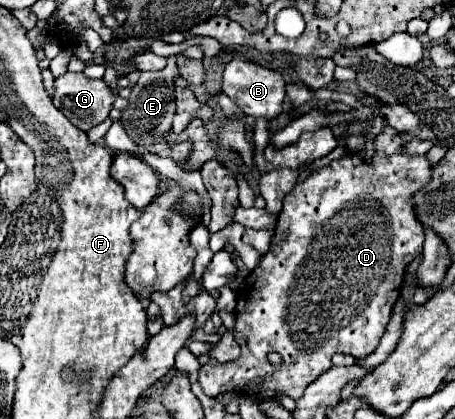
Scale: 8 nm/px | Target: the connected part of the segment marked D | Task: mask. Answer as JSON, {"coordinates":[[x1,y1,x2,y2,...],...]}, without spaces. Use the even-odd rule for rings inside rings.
{"coordinates":[[399,150,395,154,375,152,369,162,361,156,357,156,357,154,349,154,345,158,333,160,329,166,313,168,309,172,309,176,303,182,299,182,295,186,295,190,291,190,283,198,283,210,277,216,271,248,261,258,259,266,253,272,249,272,247,280,241,284,241,288,237,292,233,336,235,336,237,344,241,346,241,356,233,362,227,362,227,364,219,364,217,360,209,360,205,366,201,366,199,382,203,386,203,392,211,398,217,398,217,396,227,394,227,392,237,392,237,394,241,392,241,394,249,394,253,398,253,402,261,402,261,400,277,398,277,396,289,396,289,398,295,400,295,398,301,398,301,394,305,392,305,386,309,386,309,382,315,382,321,374,325,374,325,370,329,370,333,366,331,364,333,354,343,352,343,354,351,354,355,358,365,358,365,356,373,354,375,348,379,346,379,340,381,340,387,324,389,324,393,306,395,306,397,298,401,296,401,286,403,286,403,280,405,280,405,268,409,266,409,262,415,256,423,254,423,226,417,222,417,216,413,214,413,194,417,194,417,190,425,182,429,182,431,168,433,168,433,164,427,160,427,156,415,156,415,154,409,154,405,150],[269,352,277,352,281,356,283,362,281,362,279,368,275,368,267,360]]}

